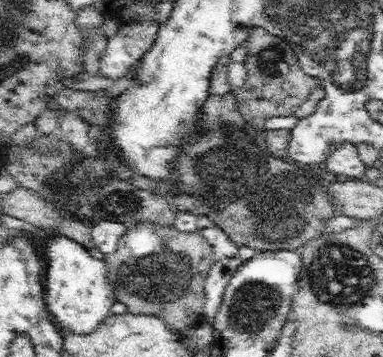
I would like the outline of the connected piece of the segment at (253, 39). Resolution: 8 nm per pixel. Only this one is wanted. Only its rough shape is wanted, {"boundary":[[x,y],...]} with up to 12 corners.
{"boundary":[[251,28],[239,112],[276,157],[291,131],[268,117],[294,115],[320,83],[288,42]]}

